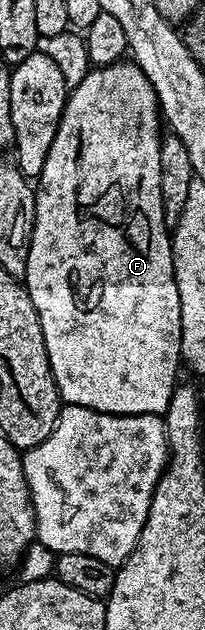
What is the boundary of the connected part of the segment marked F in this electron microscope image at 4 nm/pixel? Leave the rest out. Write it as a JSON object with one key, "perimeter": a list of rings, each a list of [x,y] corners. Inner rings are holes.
{"perimeter":[[[117,62],[115,64],[105,64],[103,66],[93,67],[87,74],[86,78],[82,78],[82,82],[76,84],[68,93],[68,101],[64,104],[64,116],[60,120],[58,126],[58,134],[54,138],[53,145],[50,146],[50,154],[46,154],[46,166],[42,166],[42,174],[38,177],[38,187],[36,188],[36,221],[34,222],[34,230],[32,231],[32,241],[30,242],[30,254],[28,255],[28,269],[22,277],[23,283],[26,285],[30,298],[34,302],[34,310],[40,319],[42,326],[42,334],[46,342],[46,354],[50,362],[50,370],[52,377],[56,383],[56,388],[60,391],[60,398],[64,404],[73,404],[74,406],[86,406],[93,408],[99,412],[108,412],[112,416],[129,416],[130,414],[154,414],[160,416],[167,412],[170,406],[170,398],[178,387],[176,375],[182,369],[182,361],[180,358],[180,343],[182,342],[182,314],[180,313],[180,291],[176,285],[176,271],[174,270],[174,262],[172,261],[172,238],[170,229],[164,223],[164,207],[162,206],[162,158],[160,157],[160,141],[162,139],[162,131],[160,132],[160,124],[162,128],[162,117],[160,114],[160,103],[156,100],[156,91],[154,86],[150,86],[150,82],[146,78],[146,74],[140,69],[135,62]]]}

